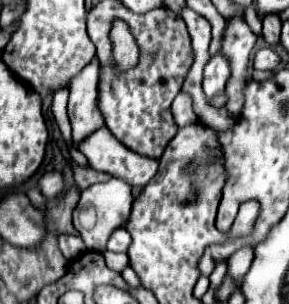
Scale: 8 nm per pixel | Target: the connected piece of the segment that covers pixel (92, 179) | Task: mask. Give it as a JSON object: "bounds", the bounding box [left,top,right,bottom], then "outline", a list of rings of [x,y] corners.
{"bounds":[73,164,111,190],"outline":[[[73,164],[73,174],[75,174],[75,182],[81,190],[97,184],[97,182],[107,182],[111,176],[109,174],[103,174],[103,172],[97,172],[93,168],[81,168],[77,164]]]}

